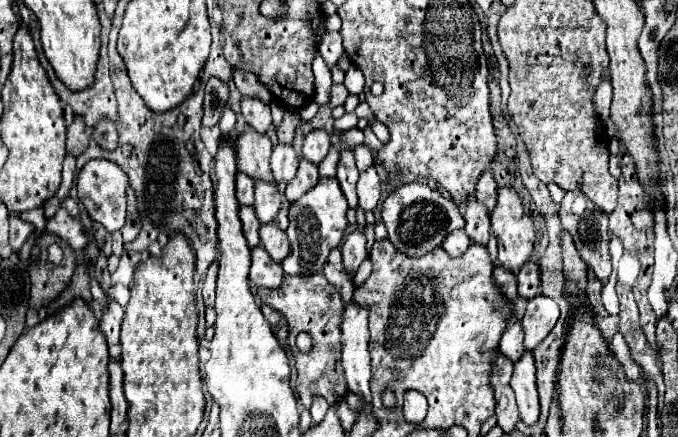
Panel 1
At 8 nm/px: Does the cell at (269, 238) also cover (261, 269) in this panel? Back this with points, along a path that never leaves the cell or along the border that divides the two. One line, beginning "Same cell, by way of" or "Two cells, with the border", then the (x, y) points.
Two cells, with the border (260, 245), (262, 245), (265, 248), (265, 251), (268, 251), (268, 254), (271, 256), (272, 260), (275, 260), (277, 263), (281, 263)

